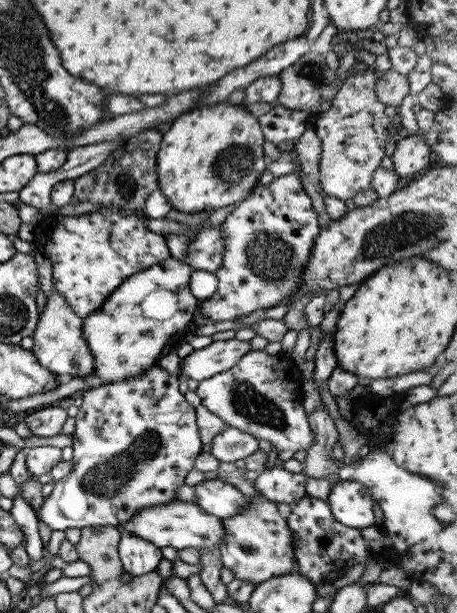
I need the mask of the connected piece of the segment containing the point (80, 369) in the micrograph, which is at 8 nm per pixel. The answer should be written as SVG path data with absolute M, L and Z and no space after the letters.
M56 291L50 292L32 333L32 354L37 364L56 375L78 377L92 373L93 356L83 337L82 318L76 316L66 299Z

